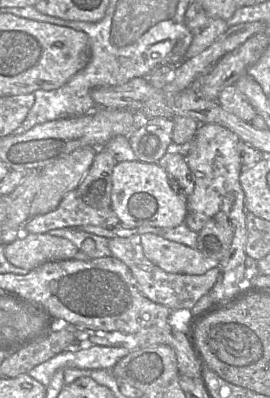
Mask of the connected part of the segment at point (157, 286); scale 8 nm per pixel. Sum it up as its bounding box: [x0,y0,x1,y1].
[108,234,220,310]

